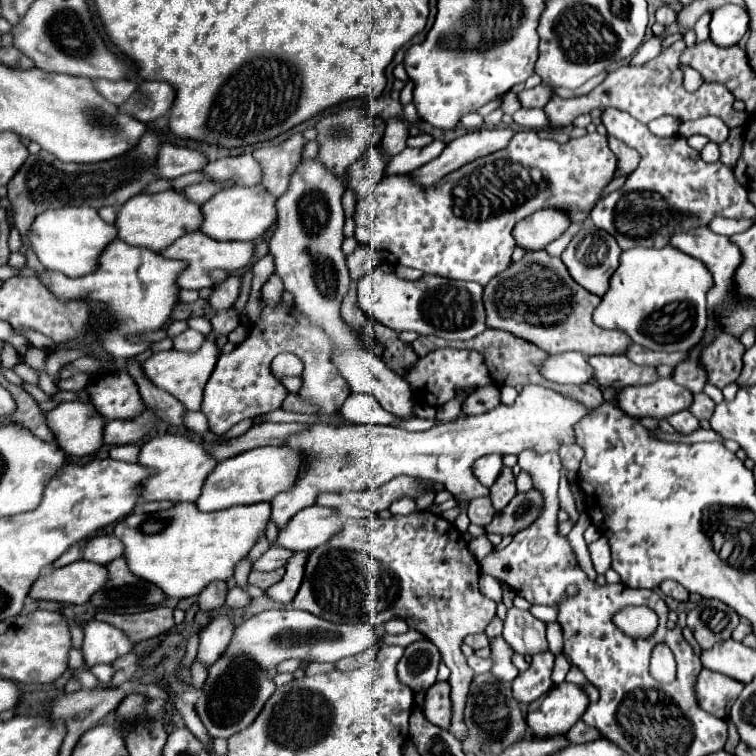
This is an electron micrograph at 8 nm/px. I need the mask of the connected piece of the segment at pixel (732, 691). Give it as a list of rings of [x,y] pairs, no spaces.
[[[701,669],[695,683],[695,693],[699,699],[699,707],[707,713],[713,713],[719,719],[727,719],[727,707],[739,697],[743,691],[743,683],[725,677],[721,673]]]

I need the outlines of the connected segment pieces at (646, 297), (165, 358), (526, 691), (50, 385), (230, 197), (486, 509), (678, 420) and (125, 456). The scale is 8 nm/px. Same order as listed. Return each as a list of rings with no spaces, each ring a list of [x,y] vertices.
[[[667,245],[663,249],[629,249],[621,253],[621,263],[609,279],[609,289],[601,297],[601,303],[593,311],[593,323],[601,329],[619,329],[629,335],[629,339],[637,345],[643,345],[653,351],[683,351],[687,353],[693,349],[701,337],[705,335],[707,327],[707,303],[705,295],[713,285],[711,273],[701,261],[695,261],[691,255],[677,251],[675,247]]]
[[[205,339],[201,349],[193,351],[193,353],[185,353],[185,351],[177,351],[177,349],[171,349],[171,351],[161,351],[161,353],[153,353],[145,363],[143,363],[143,369],[145,369],[145,375],[163,391],[171,393],[173,397],[177,397],[185,409],[189,411],[199,411],[201,407],[201,401],[203,401],[203,389],[205,389],[205,383],[209,379],[209,375],[213,373],[215,369],[215,363],[219,359],[219,347],[215,343],[215,339]]]
[[[551,651],[533,655],[531,667],[525,673],[519,673],[519,677],[513,681],[513,697],[521,703],[531,703],[539,699],[543,693],[547,693],[553,687],[553,661],[555,655]]]
[[[36,371],[36,373],[39,376],[38,386],[43,392],[48,395],[53,395],[59,391],[51,376],[47,375],[45,372]]]
[[[263,185],[255,187],[229,187],[219,191],[215,197],[211,197],[205,205],[201,205],[203,211],[203,225],[201,231],[217,241],[253,241],[261,237],[277,219],[275,209],[275,197],[269,195],[269,191]]]
[[[479,497],[479,499],[471,501],[471,505],[469,505],[471,523],[485,529],[489,525],[489,521],[493,519],[493,515],[495,515],[495,509],[493,509],[493,505],[491,505],[491,501],[487,497]]]
[[[681,411],[681,413],[675,413],[671,417],[667,417],[667,421],[681,433],[681,435],[689,435],[693,431],[697,431],[701,425],[699,425],[699,419],[691,413],[691,411]]]
[[[117,445],[117,447],[111,447],[109,449],[109,457],[135,463],[137,461],[137,455],[139,455],[139,449],[141,449],[139,445]]]

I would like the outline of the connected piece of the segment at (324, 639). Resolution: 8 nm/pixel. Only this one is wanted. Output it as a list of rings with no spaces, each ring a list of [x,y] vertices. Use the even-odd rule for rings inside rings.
[[[271,609],[253,615],[239,627],[235,627],[231,645],[227,645],[227,657],[249,657],[261,669],[275,669],[285,659],[299,659],[303,663],[335,663],[341,657],[363,653],[373,641],[379,641],[379,633],[371,625],[337,625],[317,615],[297,609]]]

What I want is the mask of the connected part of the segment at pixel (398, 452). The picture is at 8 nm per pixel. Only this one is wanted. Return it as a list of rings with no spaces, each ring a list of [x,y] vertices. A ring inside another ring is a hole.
[[[525,385],[519,397],[515,399],[513,405],[503,405],[499,403],[495,409],[475,415],[475,417],[457,417],[455,421],[439,427],[431,427],[429,431],[423,433],[411,433],[405,429],[397,427],[387,427],[387,425],[311,425],[311,429],[297,433],[289,437],[285,443],[291,449],[299,449],[301,453],[307,455],[307,469],[301,473],[301,479],[297,485],[287,491],[279,493],[273,497],[273,515],[271,521],[277,525],[281,531],[293,515],[297,515],[301,509],[315,505],[315,499],[319,493],[329,491],[329,493],[343,493],[343,491],[365,491],[365,489],[377,489],[391,481],[397,475],[411,475],[411,477],[421,477],[429,479],[433,483],[445,485],[447,491],[453,493],[453,497],[459,499],[473,499],[481,495],[481,484],[472,473],[472,464],[478,458],[490,453],[518,455],[525,449],[533,449],[535,453],[549,453],[549,451],[559,451],[559,445],[575,445],[575,425],[589,413],[591,409],[581,405],[581,401],[575,401],[573,397],[567,397],[563,393],[557,393],[553,389],[541,387],[541,385]],[[347,455],[355,455],[353,459],[347,459]]]

